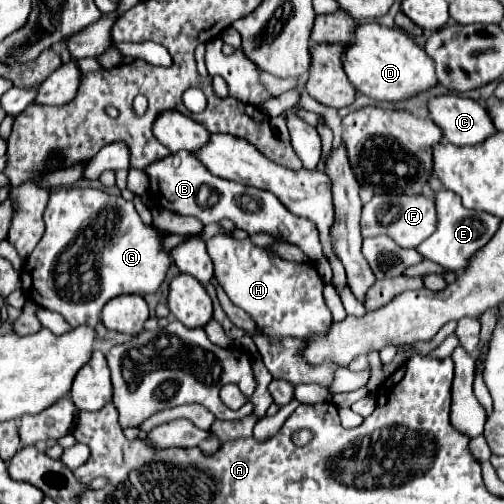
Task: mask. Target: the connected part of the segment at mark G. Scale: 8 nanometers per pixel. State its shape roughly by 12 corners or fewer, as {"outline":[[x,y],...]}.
{"outline":[[57,189],[21,271],[37,307],[99,323],[155,293],[165,237],[131,201]]}

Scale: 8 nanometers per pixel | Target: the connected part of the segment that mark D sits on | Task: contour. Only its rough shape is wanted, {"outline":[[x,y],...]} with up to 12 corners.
{"outline":[[359,23],[343,71],[391,103],[437,83],[429,55],[401,29]]}

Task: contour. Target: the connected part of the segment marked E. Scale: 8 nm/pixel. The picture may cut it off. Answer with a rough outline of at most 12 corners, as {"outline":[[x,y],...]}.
{"outline":[[437,193],[437,231],[417,251],[451,271],[497,233],[501,219]]}

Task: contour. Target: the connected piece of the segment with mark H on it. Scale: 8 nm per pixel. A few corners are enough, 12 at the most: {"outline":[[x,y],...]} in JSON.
{"outline":[[249,239],[207,241],[215,279],[271,337],[331,325],[323,281]]}

